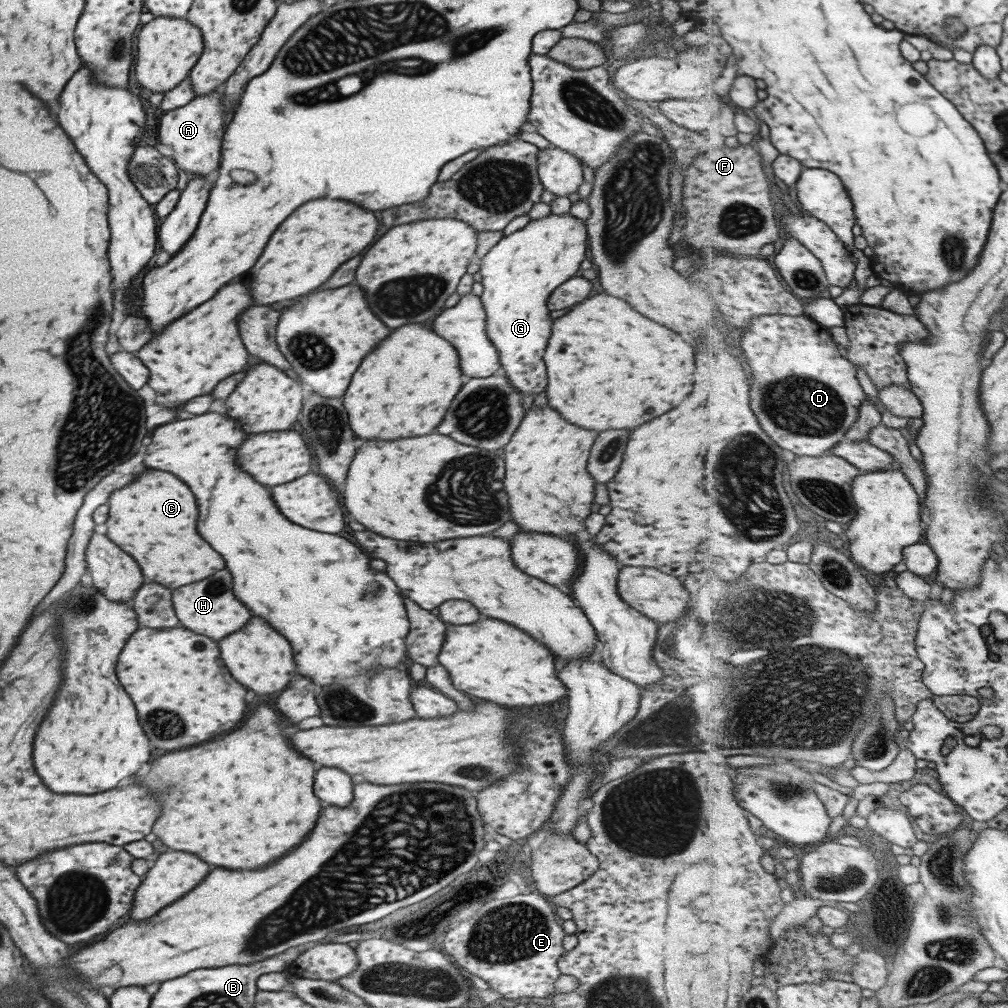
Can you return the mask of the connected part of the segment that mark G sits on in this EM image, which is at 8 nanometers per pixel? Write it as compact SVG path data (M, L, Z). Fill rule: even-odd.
M550 212L540 220L529 221L523 228L500 240L479 260L482 292L481 306L485 312L485 334L497 350L501 374L507 382L524 395L527 404L535 394L545 388L545 368L543 368L543 350L551 334L551 316L547 309L547 298L557 286L563 284L579 270L579 263L585 260L586 224L573 216L555 215Z

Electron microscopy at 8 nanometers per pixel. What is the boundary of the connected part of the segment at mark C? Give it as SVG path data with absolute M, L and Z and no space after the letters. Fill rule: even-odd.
M145 470L141 476L137 476L135 482L113 492L109 496L107 506L109 506L109 516L104 522L107 526L104 535L139 564L139 568L147 580L173 590L173 588L203 580L203 578L215 574L217 570L225 568L219 554L213 552L209 548L209 544L197 534L197 530L195 530L195 524L197 524L195 498L193 498L191 490L173 474L159 472L159 470Z

